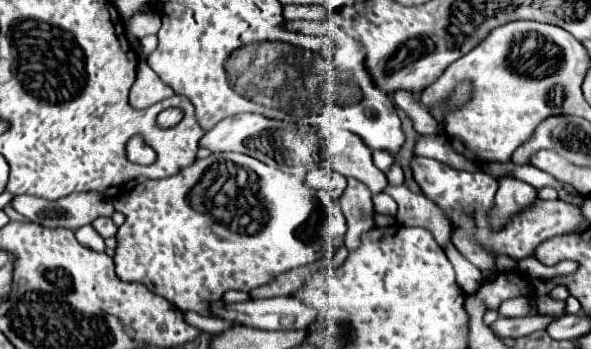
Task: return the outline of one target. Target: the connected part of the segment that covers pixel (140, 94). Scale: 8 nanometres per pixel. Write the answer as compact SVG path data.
M142 61L138 65L136 83L130 91L130 105L132 107L150 107L170 95L174 95L174 91L168 89L168 85L160 83L160 77L148 67L146 61Z

